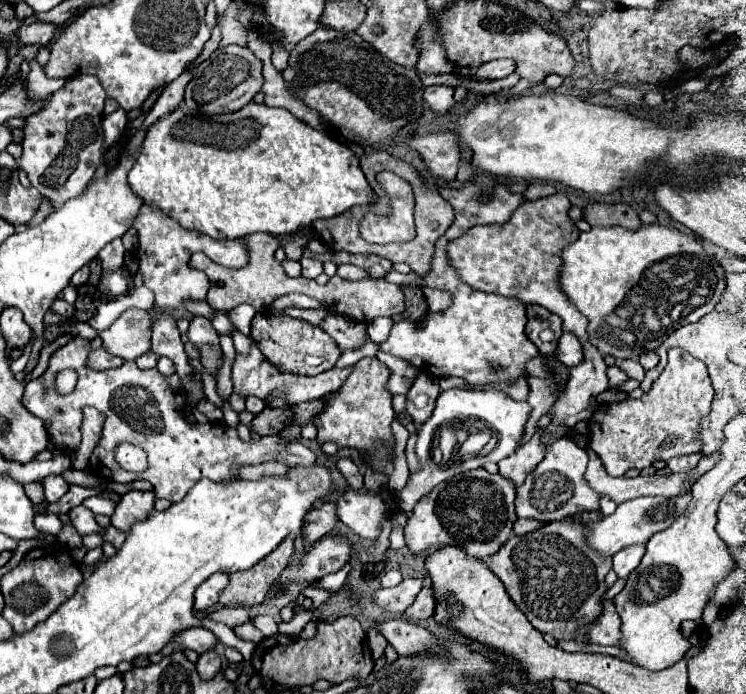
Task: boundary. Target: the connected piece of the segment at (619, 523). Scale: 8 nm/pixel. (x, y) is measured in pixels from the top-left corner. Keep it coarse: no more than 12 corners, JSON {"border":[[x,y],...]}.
{"border":[[692,493],[620,503],[588,543],[614,555],[644,545],[688,509]]}

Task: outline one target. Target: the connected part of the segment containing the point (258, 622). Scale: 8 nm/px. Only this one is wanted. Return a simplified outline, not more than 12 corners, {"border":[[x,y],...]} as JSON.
{"border":[[262,615],[252,619],[266,637],[280,631],[272,617]]}

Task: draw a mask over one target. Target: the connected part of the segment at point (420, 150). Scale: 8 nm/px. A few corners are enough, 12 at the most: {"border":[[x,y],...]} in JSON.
{"border":[[456,135],[408,137],[434,179],[456,179]]}

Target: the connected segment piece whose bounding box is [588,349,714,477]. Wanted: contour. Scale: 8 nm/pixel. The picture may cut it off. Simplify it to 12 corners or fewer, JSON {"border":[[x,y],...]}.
{"border":[[684,349],[642,399],[602,405],[608,475],[700,453],[714,389]]}

